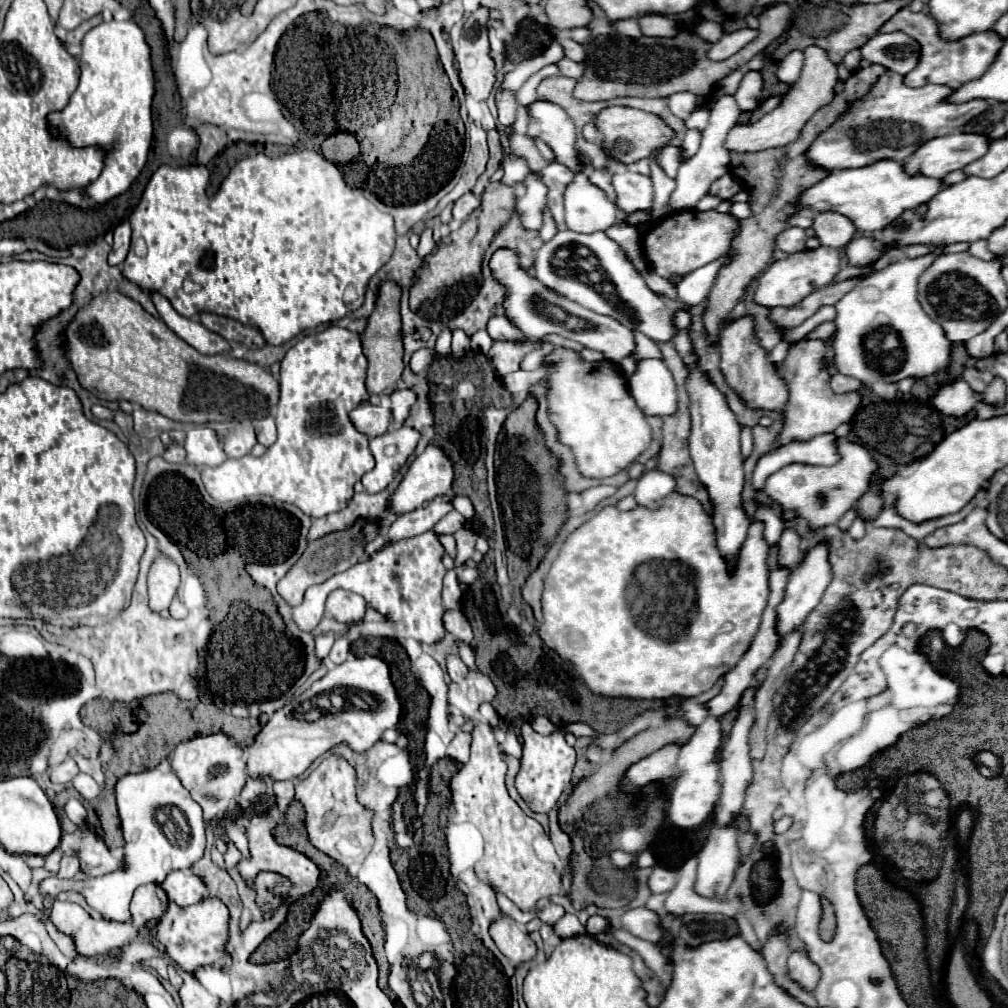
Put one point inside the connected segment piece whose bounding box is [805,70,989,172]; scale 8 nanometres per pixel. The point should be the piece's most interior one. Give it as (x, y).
(892, 121)

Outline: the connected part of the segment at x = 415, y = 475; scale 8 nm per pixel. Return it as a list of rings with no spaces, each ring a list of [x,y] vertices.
[[[427,446],[427,450],[423,454],[419,454],[411,462],[407,474],[403,476],[403,480],[399,482],[399,486],[395,488],[395,492],[389,494],[387,508],[393,514],[405,514],[405,512],[411,512],[415,508],[421,508],[425,502],[433,500],[437,494],[451,492],[451,482],[453,482],[453,466],[451,466],[451,460],[443,454],[441,448]]]

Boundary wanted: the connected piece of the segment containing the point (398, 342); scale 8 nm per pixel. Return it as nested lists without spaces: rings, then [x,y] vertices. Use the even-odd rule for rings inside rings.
[[[381,282],[379,296],[375,302],[375,310],[367,320],[367,328],[361,334],[363,354],[369,362],[367,368],[367,392],[369,394],[391,394],[397,388],[403,364],[403,338],[401,338],[401,316],[399,316],[399,296],[401,288],[395,282]]]

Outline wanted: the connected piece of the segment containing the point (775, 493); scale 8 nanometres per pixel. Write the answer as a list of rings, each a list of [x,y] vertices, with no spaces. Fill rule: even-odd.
[[[843,442],[839,446],[839,462],[833,466],[809,466],[809,464],[789,464],[779,472],[771,474],[765,482],[765,494],[771,504],[783,510],[783,520],[805,520],[811,530],[835,524],[855,502],[867,492],[873,472],[877,470],[875,460],[869,452],[855,442]]]

